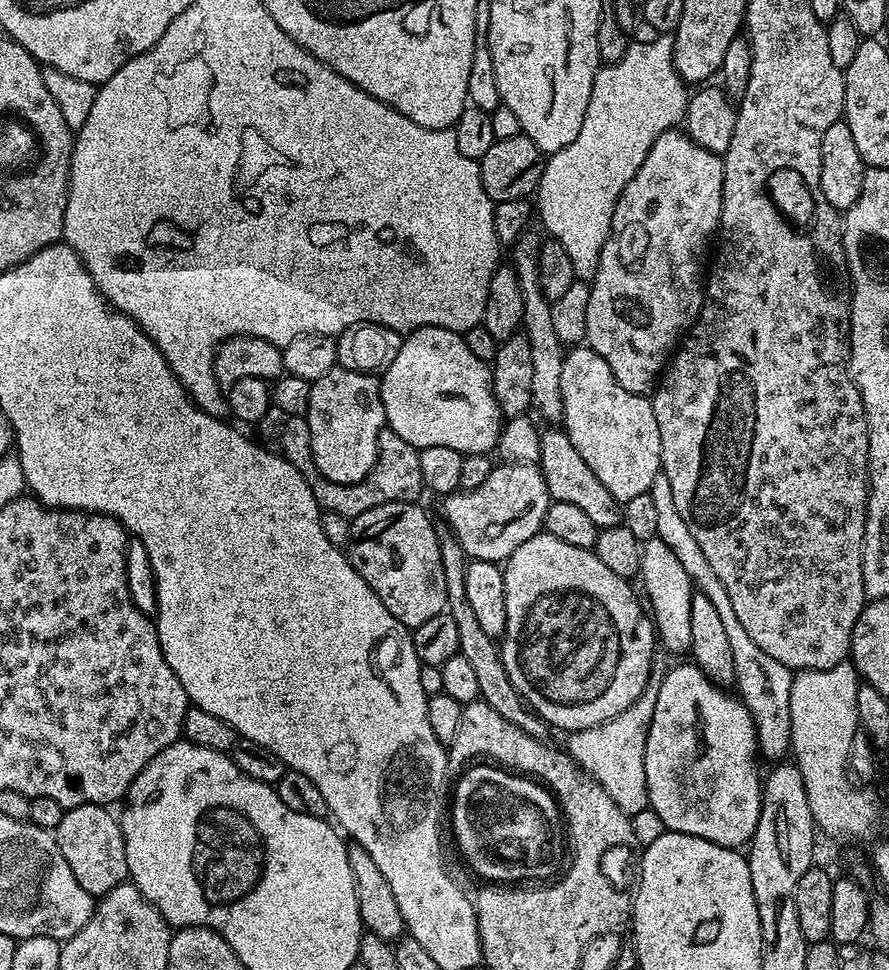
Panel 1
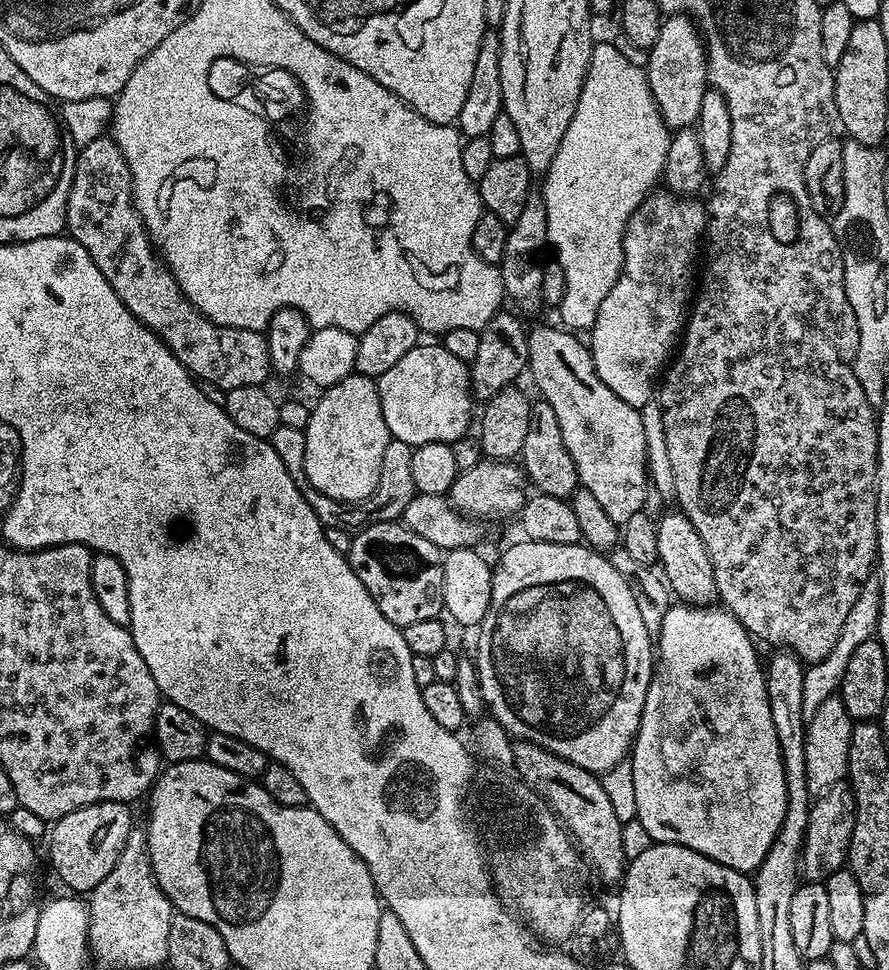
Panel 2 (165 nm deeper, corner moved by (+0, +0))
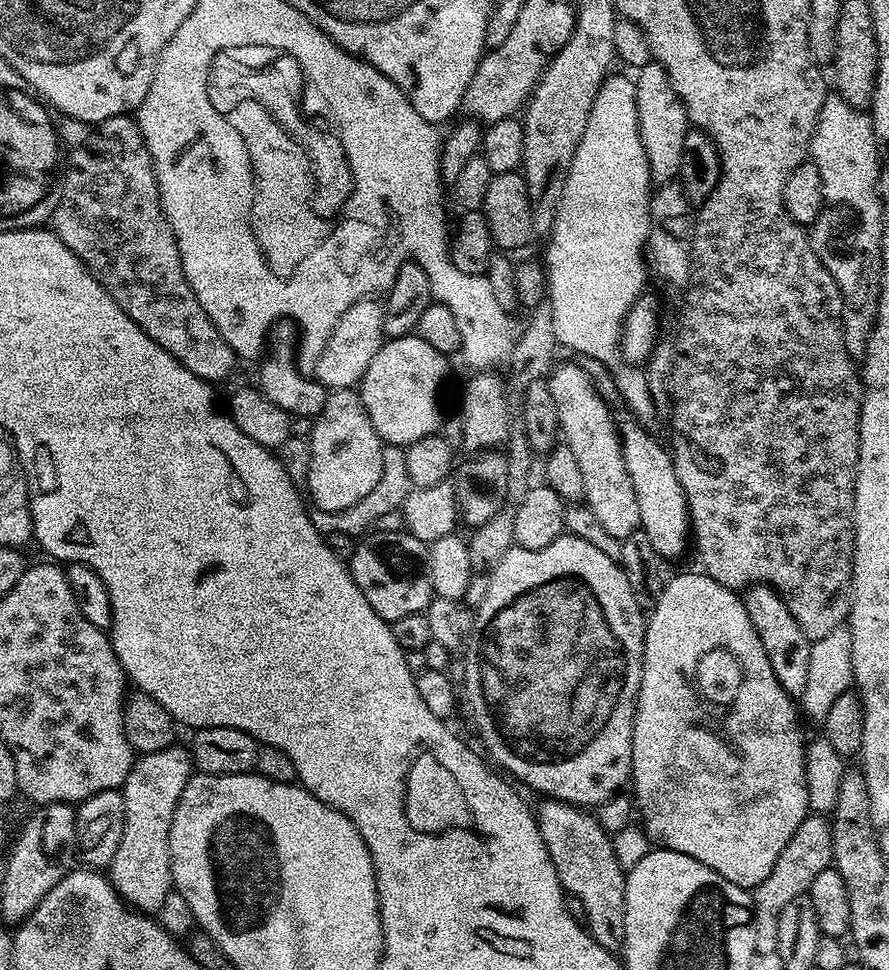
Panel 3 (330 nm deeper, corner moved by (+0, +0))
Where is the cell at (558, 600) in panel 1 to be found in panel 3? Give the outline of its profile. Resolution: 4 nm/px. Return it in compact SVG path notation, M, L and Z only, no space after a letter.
M565 534L542 550L526 550L513 546L498 562L488 580L489 588L486 590L485 600L475 609L474 619L470 624L466 651L463 653L464 684L462 680L463 691L464 688L468 691L468 704L472 707L472 716L476 719L480 740L484 743L483 751L489 757L492 755L505 768L503 771L509 777L517 776L526 787L541 792L541 797L564 800L567 804L577 806L595 806L609 800L623 789L620 788L623 784L625 787L629 783L632 775L632 723L642 678L646 627L645 613L630 590L630 582L623 568L617 561L602 554L602 550L590 546L590 542Z

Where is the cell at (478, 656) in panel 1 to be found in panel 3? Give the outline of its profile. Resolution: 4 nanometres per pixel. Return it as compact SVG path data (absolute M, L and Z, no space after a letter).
M551 798L539 802L536 820L560 885L567 895L582 901L583 923L594 942L610 953L619 953L626 938L626 870L614 854L611 835L596 821L595 815L583 807Z

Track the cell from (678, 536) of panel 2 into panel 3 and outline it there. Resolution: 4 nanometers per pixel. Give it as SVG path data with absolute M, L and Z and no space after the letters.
M621 419L618 424L620 445L626 462L626 474L630 474L630 482L634 485L634 494L638 498L639 531L650 538L650 546L665 561L680 556L690 548L690 517L686 494L682 490L682 482L678 482L678 474L674 470L672 453L664 448L639 424L639 419Z

